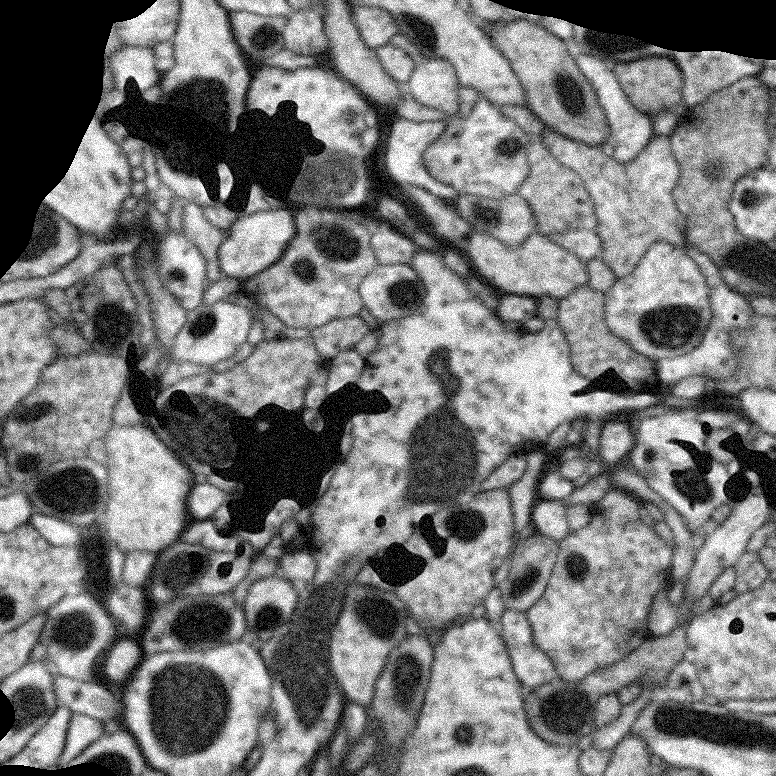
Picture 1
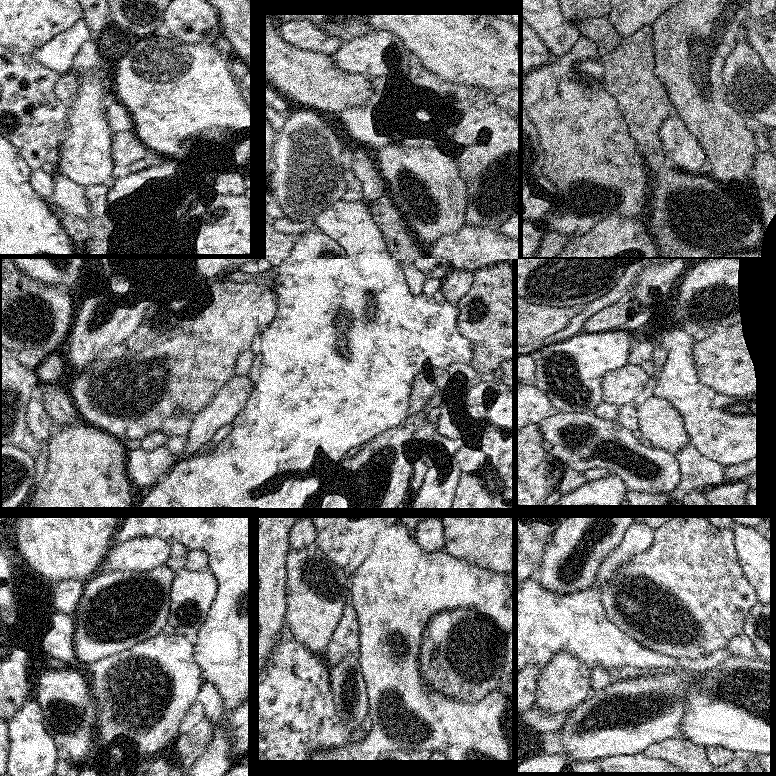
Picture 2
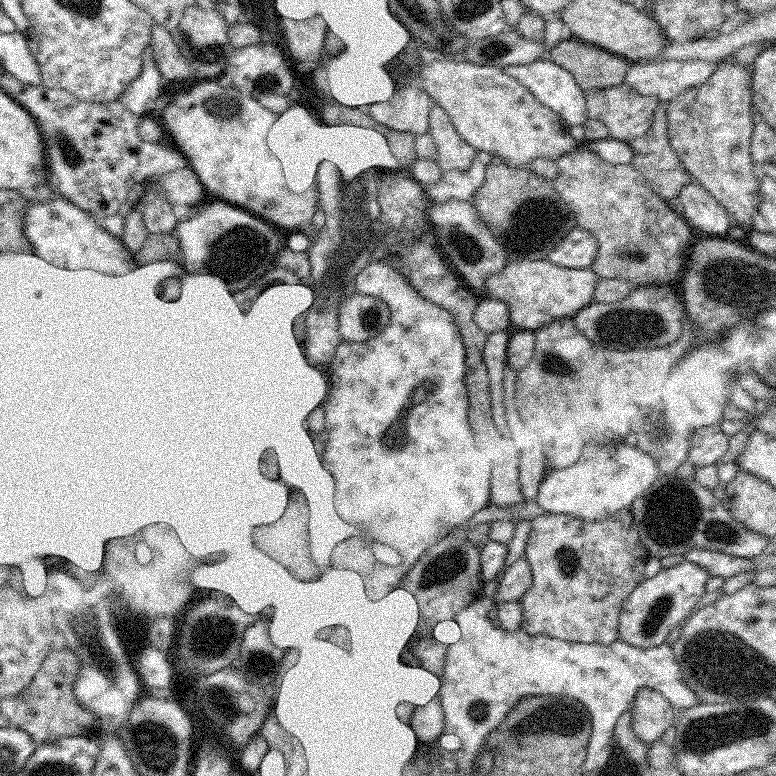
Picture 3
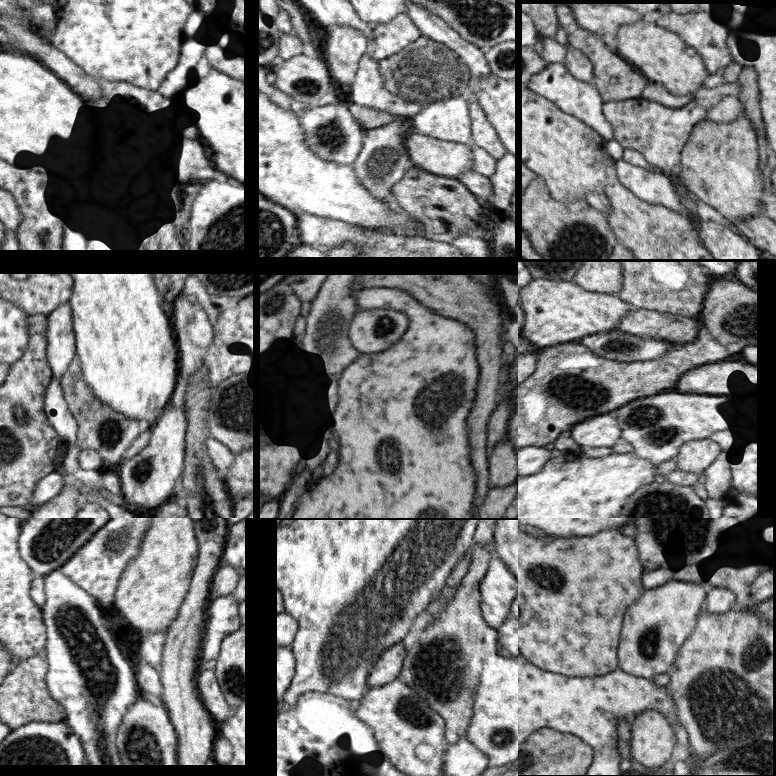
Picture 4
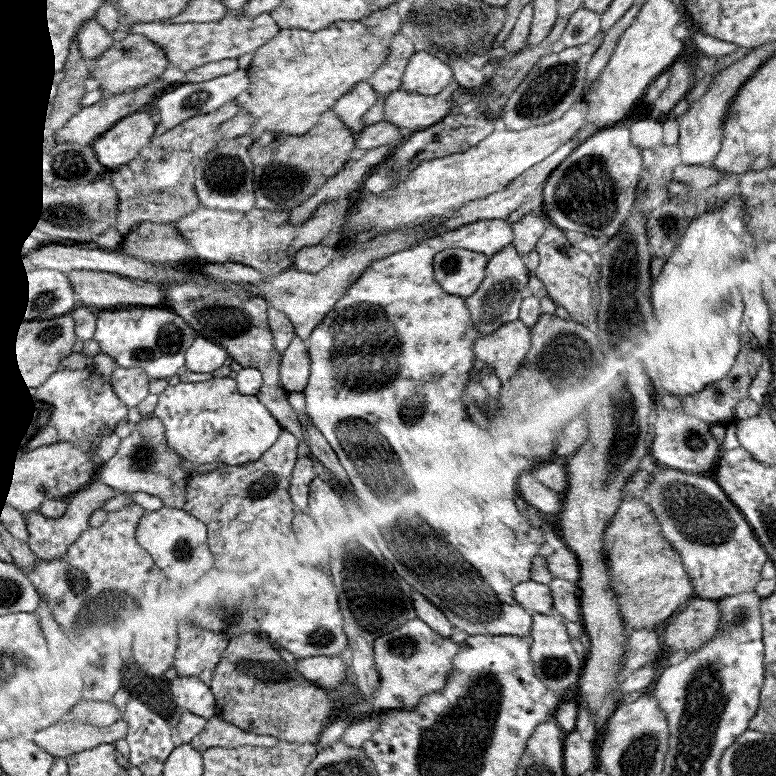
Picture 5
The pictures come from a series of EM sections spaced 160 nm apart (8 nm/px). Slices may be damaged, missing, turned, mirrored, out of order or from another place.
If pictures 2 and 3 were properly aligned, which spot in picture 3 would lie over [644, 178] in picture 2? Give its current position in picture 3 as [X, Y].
[667, 240]

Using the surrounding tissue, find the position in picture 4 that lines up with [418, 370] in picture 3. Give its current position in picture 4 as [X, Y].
[418, 382]

